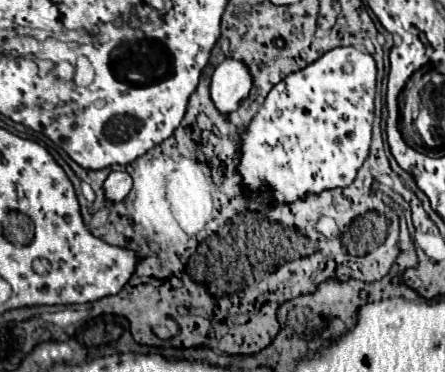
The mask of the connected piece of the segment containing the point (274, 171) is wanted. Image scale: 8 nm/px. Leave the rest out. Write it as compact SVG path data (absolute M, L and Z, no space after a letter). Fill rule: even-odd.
M352 45L334 47L322 53L314 63L276 83L250 121L248 129L242 131L242 143L238 143L238 173L242 175L246 195L256 197L258 191L266 187L272 193L270 207L274 207L274 203L292 203L310 193L348 187L368 157L374 119L374 93L376 61L372 55Z

